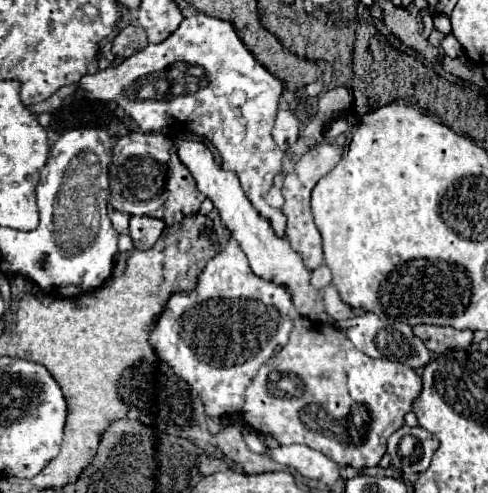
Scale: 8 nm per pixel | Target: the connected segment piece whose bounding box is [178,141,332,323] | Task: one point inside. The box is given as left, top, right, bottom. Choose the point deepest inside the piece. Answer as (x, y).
(271, 257)

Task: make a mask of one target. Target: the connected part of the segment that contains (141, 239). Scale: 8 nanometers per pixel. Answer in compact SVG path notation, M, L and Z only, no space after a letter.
M132 217L130 219L130 237L136 249L150 249L164 231L162 219L156 217Z

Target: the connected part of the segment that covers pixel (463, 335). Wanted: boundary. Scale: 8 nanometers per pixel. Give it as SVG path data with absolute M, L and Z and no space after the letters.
M416 325L412 327L414 335L418 335L432 353L444 353L448 349L468 349L472 345L472 331L458 331L454 327L438 327L438 325Z

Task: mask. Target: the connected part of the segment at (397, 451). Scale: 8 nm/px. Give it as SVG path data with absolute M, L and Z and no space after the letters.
M402 425L388 437L388 453L392 457L392 465L404 475L426 471L438 445L440 441L422 427Z

